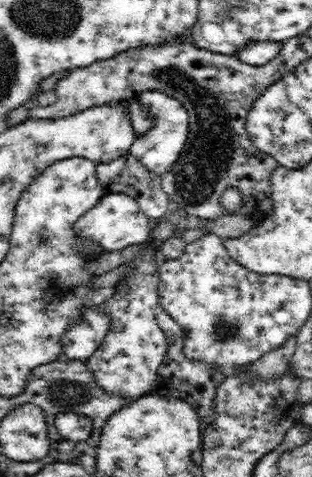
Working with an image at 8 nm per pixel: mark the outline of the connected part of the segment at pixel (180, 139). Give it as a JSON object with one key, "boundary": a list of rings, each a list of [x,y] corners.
{"boundary":[[[147,90],[137,95],[138,102],[146,109],[152,117],[152,128],[148,129],[142,136],[136,138],[131,144],[130,153],[133,154],[141,164],[146,165],[149,171],[163,176],[176,164],[180,151],[184,148],[189,133],[189,115],[184,105],[174,97],[166,93]]]}

